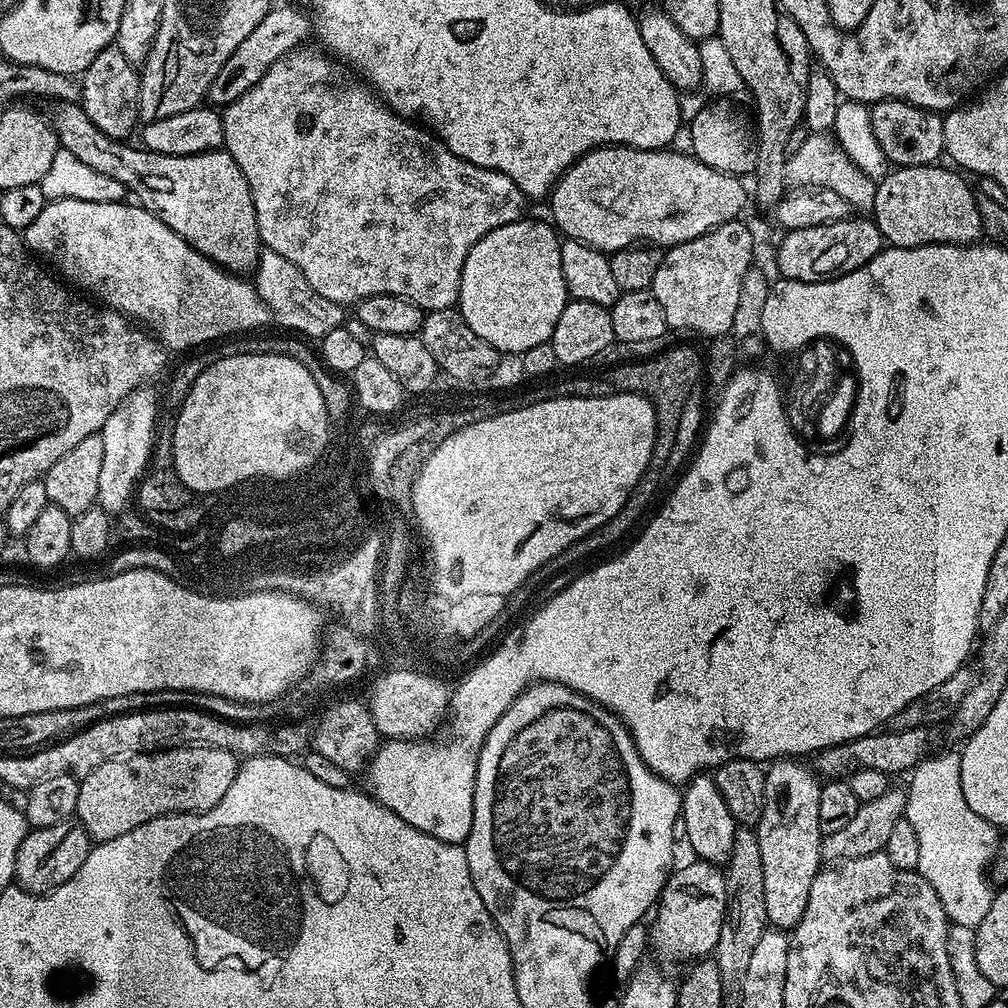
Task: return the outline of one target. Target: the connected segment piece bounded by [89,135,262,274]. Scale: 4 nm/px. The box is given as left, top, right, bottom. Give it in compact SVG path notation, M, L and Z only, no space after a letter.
M108 135L104 144L96 144L96 160L89 167L110 178L117 179L128 189L141 207L154 214L188 244L199 250L211 262L232 274L251 271L258 262L262 243L255 216L254 198L248 182L238 164L225 150L206 152L202 155L162 155L143 147L130 146L127 141L112 140Z

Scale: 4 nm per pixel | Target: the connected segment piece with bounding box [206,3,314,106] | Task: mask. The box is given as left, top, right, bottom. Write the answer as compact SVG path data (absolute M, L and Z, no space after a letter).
M277 3L273 6L264 15L262 22L258 22L258 26L254 26L254 30L250 30L250 34L246 34L242 46L238 50L234 50L234 54L230 54L230 58L226 58L226 62L222 62L222 70L218 70L218 74L214 74L214 80L210 82L206 95L213 105L225 106L238 99L240 95L259 82L259 79L266 74L266 70L278 58L285 56L293 48L299 47L307 41L304 39L307 38L308 32L310 36L313 31L314 20L299 3L296 4Z

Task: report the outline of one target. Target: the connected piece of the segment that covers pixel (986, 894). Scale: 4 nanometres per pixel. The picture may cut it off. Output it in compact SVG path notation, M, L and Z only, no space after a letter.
M954 750L954 752L944 752L941 756L934 756L932 758L930 756L929 758L921 760L915 768L911 769L910 777L911 776L912 781L910 781L909 784L906 784L908 804L904 808L904 816L910 822L910 826L914 826L914 831L918 834L918 866L916 867L916 870L922 874L924 883L930 889L931 895L933 892L933 894L940 899L940 904L944 907L944 909L942 909L943 915L955 923L962 924L966 928L975 929L982 922L982 918L986 918L986 914L992 905L994 892L993 889L988 889L990 878L986 873L986 869L989 867L988 855L992 852L991 844L996 840L997 829L986 818L982 818L976 814L974 810L970 810L970 802L966 802L966 794L962 792L962 762L960 761L959 751Z

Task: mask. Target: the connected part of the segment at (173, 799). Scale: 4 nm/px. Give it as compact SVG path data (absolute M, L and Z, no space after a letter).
M185 746L158 752L145 752L139 756L128 756L125 760L111 760L99 764L93 772L87 772L80 780L75 819L93 841L113 840L159 816L170 816L177 812L205 812L222 802L226 790L236 777L238 757L227 748Z

